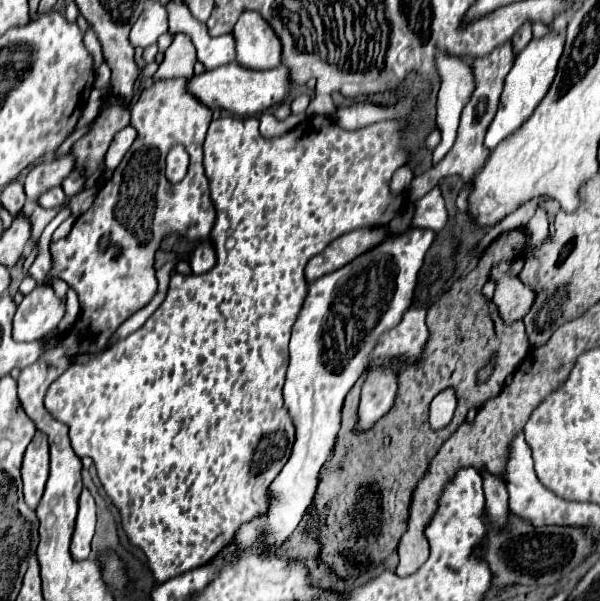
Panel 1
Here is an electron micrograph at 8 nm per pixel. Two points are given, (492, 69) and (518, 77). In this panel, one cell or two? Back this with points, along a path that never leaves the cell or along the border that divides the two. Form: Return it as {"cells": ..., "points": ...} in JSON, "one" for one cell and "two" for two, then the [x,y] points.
{"cells":"two","points":[[490,152],[485,147],[484,138],[489,125],[497,114],[504,82],[509,71],[513,68],[516,54]]}

